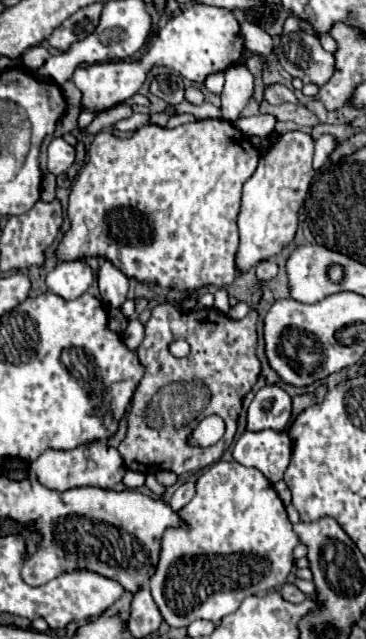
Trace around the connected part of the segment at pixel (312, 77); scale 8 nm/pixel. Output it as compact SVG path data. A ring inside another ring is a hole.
M304 30L284 34L276 46L276 56L280 66L304 84L314 82L322 86L334 74L334 56L320 46L320 38L316 34L308 34Z

